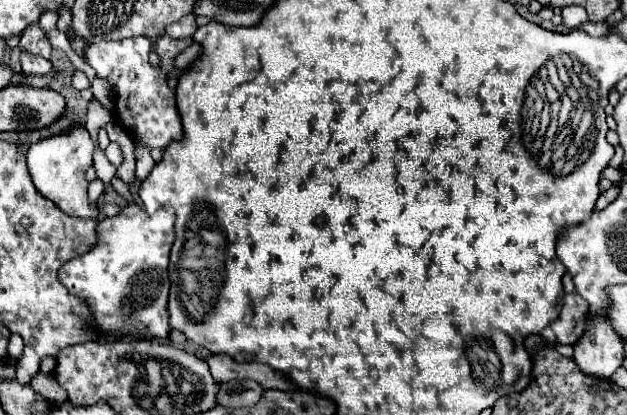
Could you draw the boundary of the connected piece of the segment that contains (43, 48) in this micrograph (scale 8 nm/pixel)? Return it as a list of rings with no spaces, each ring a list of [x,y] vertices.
[[[39,22],[31,24],[31,28],[27,28],[27,32],[21,34],[21,42],[19,42],[21,50],[25,52],[31,52],[31,54],[39,54],[43,58],[49,58],[51,56],[51,42],[49,42],[49,36],[41,30]]]

